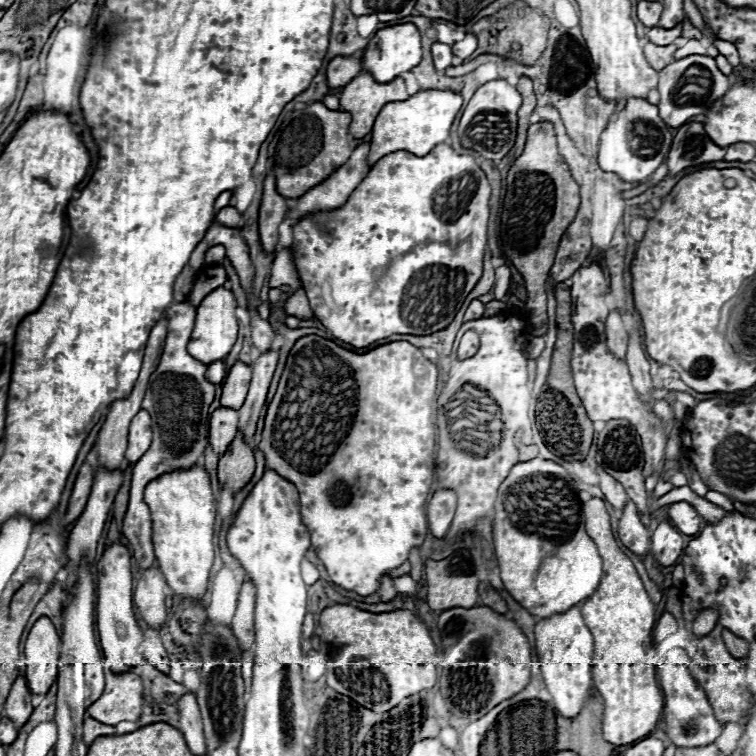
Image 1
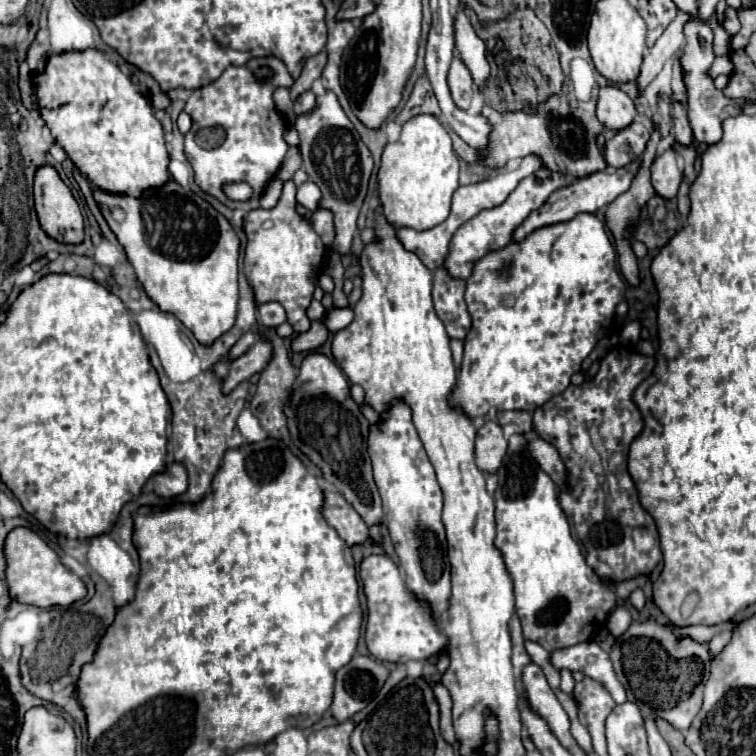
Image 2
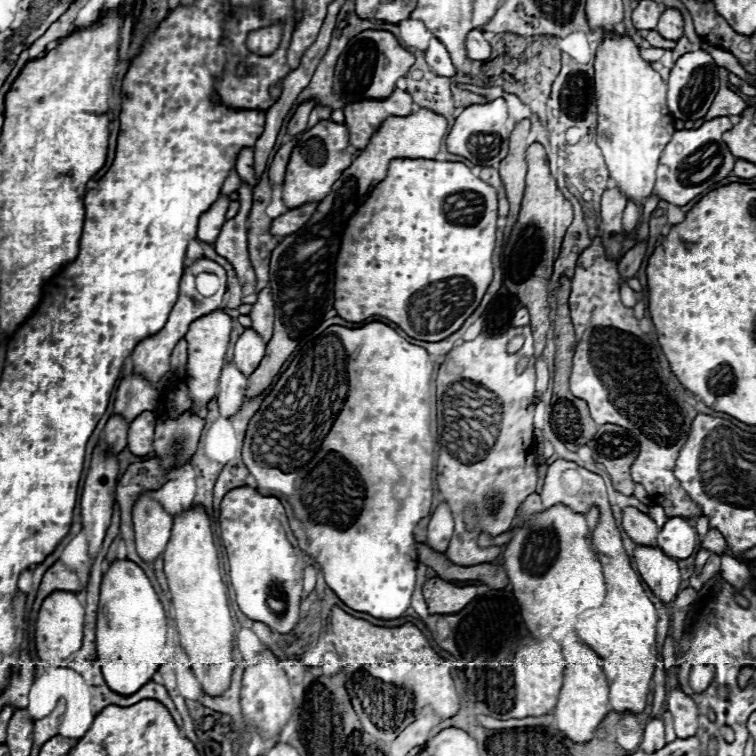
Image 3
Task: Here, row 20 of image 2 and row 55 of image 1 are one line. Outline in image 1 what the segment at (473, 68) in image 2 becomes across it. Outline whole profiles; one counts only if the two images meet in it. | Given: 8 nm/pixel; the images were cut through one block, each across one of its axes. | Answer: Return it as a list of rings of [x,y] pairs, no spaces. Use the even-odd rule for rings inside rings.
[[[466,34],[464,40],[460,40],[460,42],[456,42],[456,44],[452,46],[452,52],[454,52],[454,56],[468,58],[468,56],[476,50],[476,46],[478,46],[476,36],[474,36],[474,34]]]

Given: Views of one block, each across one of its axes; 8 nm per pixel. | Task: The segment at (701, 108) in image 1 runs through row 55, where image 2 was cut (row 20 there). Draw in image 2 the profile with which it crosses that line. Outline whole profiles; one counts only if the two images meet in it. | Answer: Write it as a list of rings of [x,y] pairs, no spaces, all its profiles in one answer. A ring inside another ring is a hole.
[[[690,20],[684,28],[684,34],[686,34],[686,44],[684,44],[682,68],[686,70],[684,82],[688,86],[688,120],[690,120],[690,128],[694,132],[696,142],[716,144],[722,138],[722,120],[728,118],[728,116],[738,114],[738,102],[728,100],[720,90],[716,90],[714,84],[712,84],[712,78],[708,76],[708,70],[714,62],[712,30],[708,28],[708,24],[700,22],[700,20]]]

